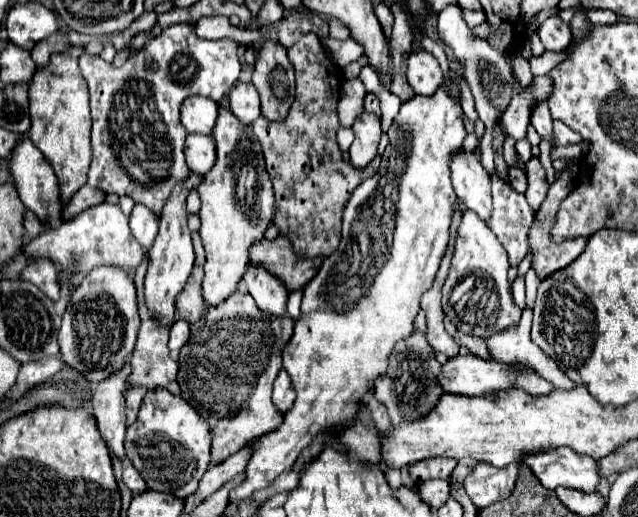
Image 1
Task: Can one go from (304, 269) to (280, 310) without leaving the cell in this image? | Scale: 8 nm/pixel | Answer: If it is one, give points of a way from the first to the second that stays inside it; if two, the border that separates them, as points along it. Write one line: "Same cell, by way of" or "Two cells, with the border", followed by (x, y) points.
Two cells, with the border (248, 267), (259, 267), (269, 271), (285, 284), (290, 293)

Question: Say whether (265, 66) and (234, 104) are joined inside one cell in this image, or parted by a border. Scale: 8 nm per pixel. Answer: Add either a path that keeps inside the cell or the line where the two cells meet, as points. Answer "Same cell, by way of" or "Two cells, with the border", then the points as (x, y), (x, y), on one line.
Two cells, with the border (250, 79), (252, 83), (255, 85), (257, 92), (259, 93), (262, 115)

